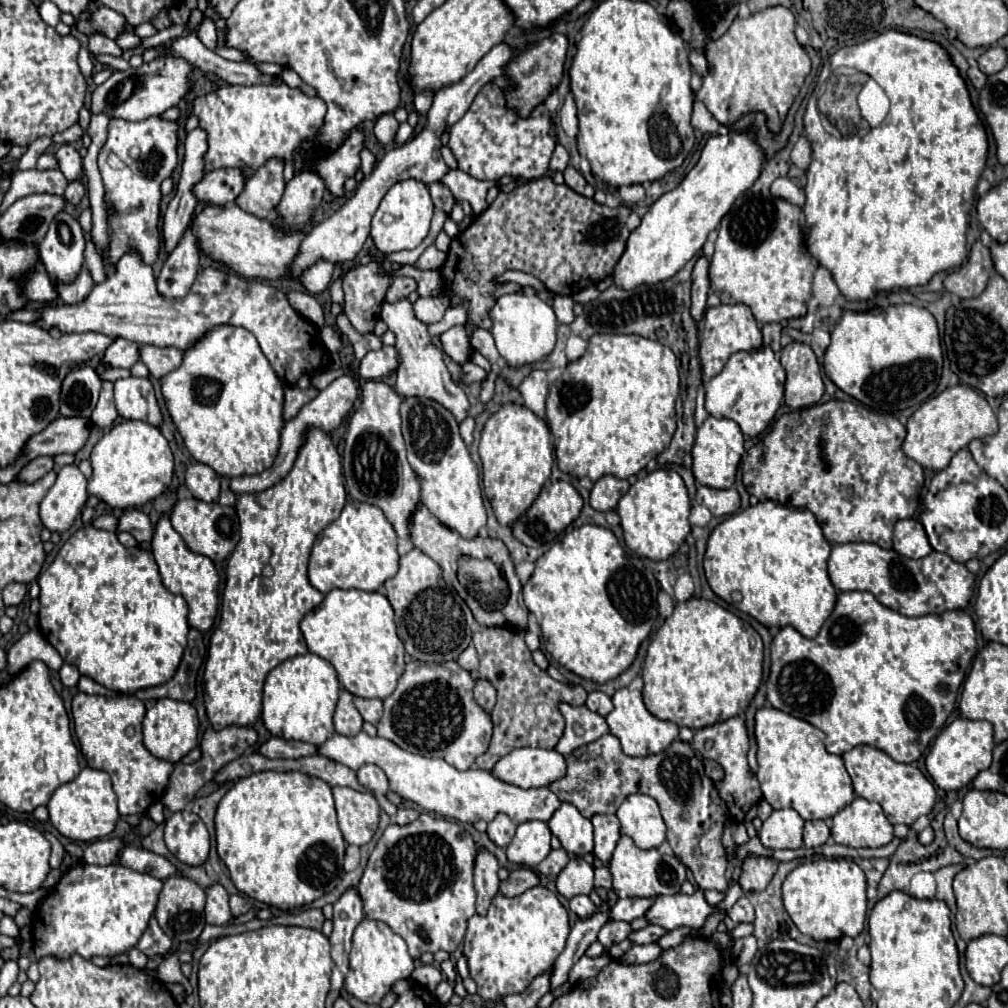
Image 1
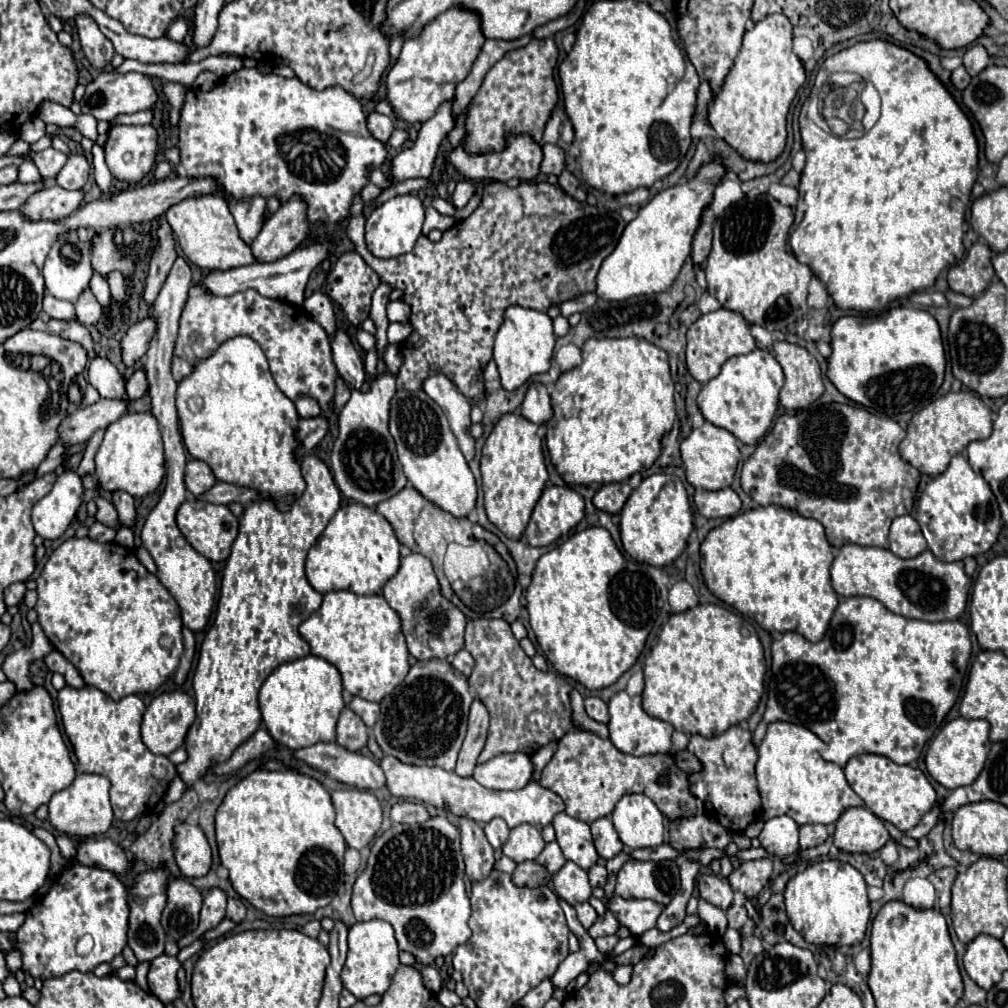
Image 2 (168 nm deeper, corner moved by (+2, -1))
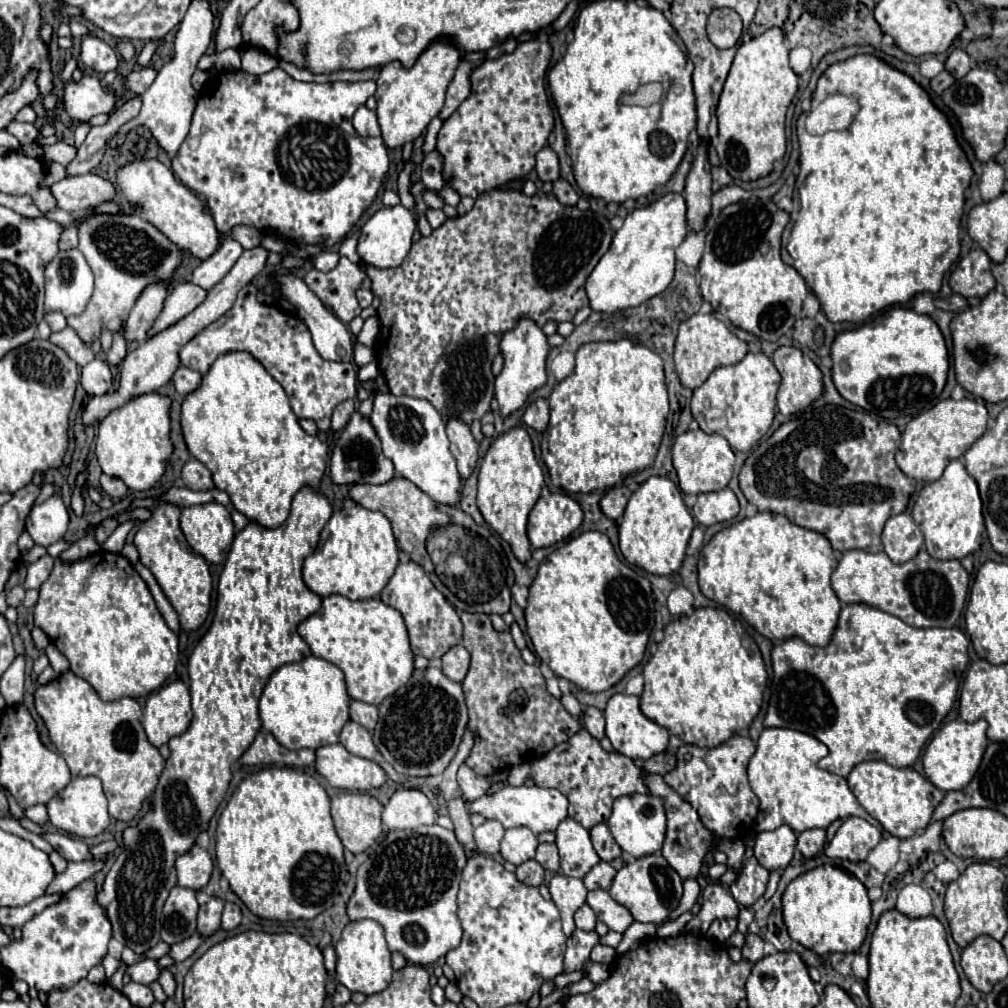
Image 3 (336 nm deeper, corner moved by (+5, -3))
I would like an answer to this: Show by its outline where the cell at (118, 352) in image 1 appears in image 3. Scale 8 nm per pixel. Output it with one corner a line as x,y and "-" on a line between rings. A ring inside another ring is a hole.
184,282
184,284
174,286
164,300
162,312
158,314
152,328
148,330
148,338
160,334
162,330
174,326
178,320
182,320
184,316
194,312
206,300
206,296
208,296
208,290
204,290
192,282

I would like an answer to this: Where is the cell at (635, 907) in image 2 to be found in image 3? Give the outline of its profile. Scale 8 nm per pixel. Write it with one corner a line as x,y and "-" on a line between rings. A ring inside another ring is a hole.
592,890
588,892
586,904
596,912
596,916
614,932
624,934
626,928
634,922
628,908
618,904
606,890

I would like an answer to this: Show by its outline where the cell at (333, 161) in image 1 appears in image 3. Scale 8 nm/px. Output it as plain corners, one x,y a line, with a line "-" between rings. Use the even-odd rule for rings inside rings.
274,68
268,74
248,74
244,70
236,70
236,72
222,72
218,76
214,76
206,86
204,86
204,96
200,92
198,96
198,104
192,116
192,126
190,132
186,136
186,140
182,142
178,154
172,158
172,170
174,174
194,192
206,196
208,200
208,208
212,210
212,216
216,220
216,228
220,232
230,232
234,226
238,224
246,224
246,226
254,226
260,228
264,232
274,230
276,236
280,236
286,242
292,240
302,240
302,242
318,242
318,240
326,240
324,246
334,246
336,242
340,242
346,234
352,232
352,228
358,224
358,220
362,218
364,210
372,204
372,200
376,198
384,176
388,172
388,150
384,146
382,138
362,138
354,126
352,126
352,116
356,112
358,106
362,106
368,96
372,96
376,90
376,82
368,80
368,82
332,82
332,84
308,84
308,82
298,82
292,76
288,76
282,68

